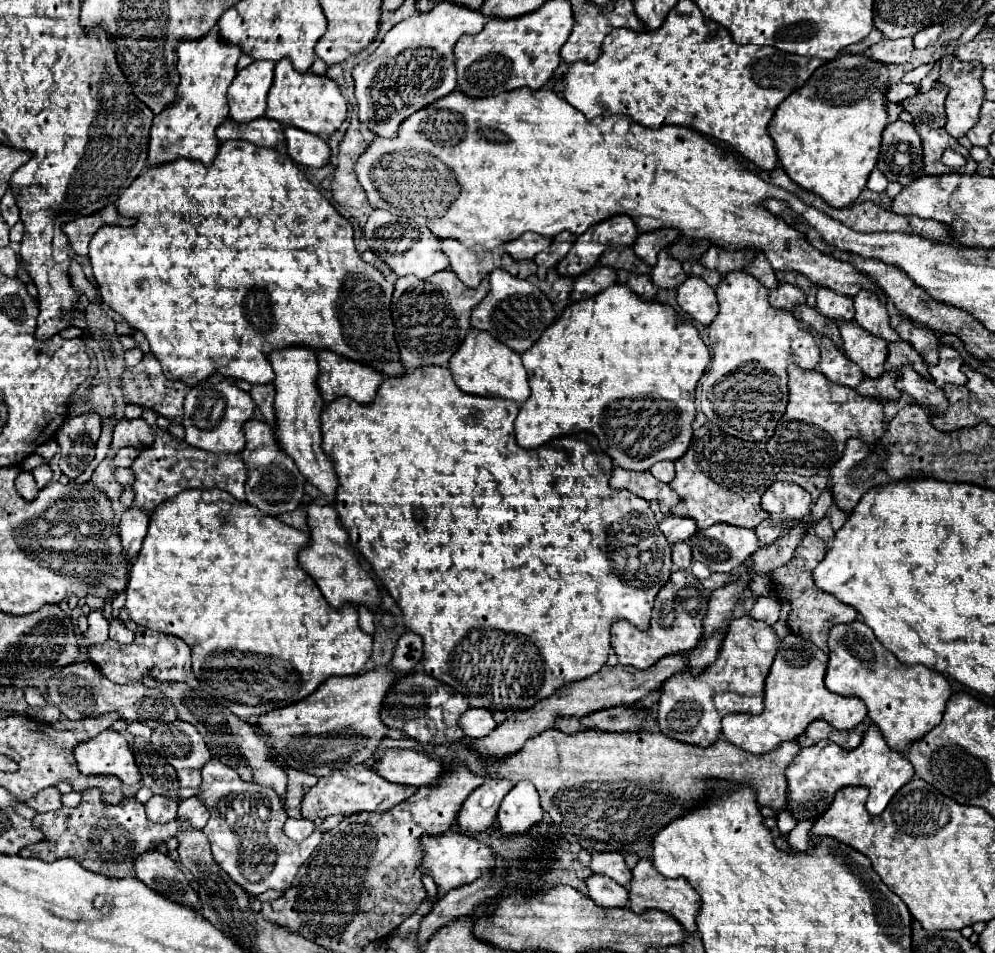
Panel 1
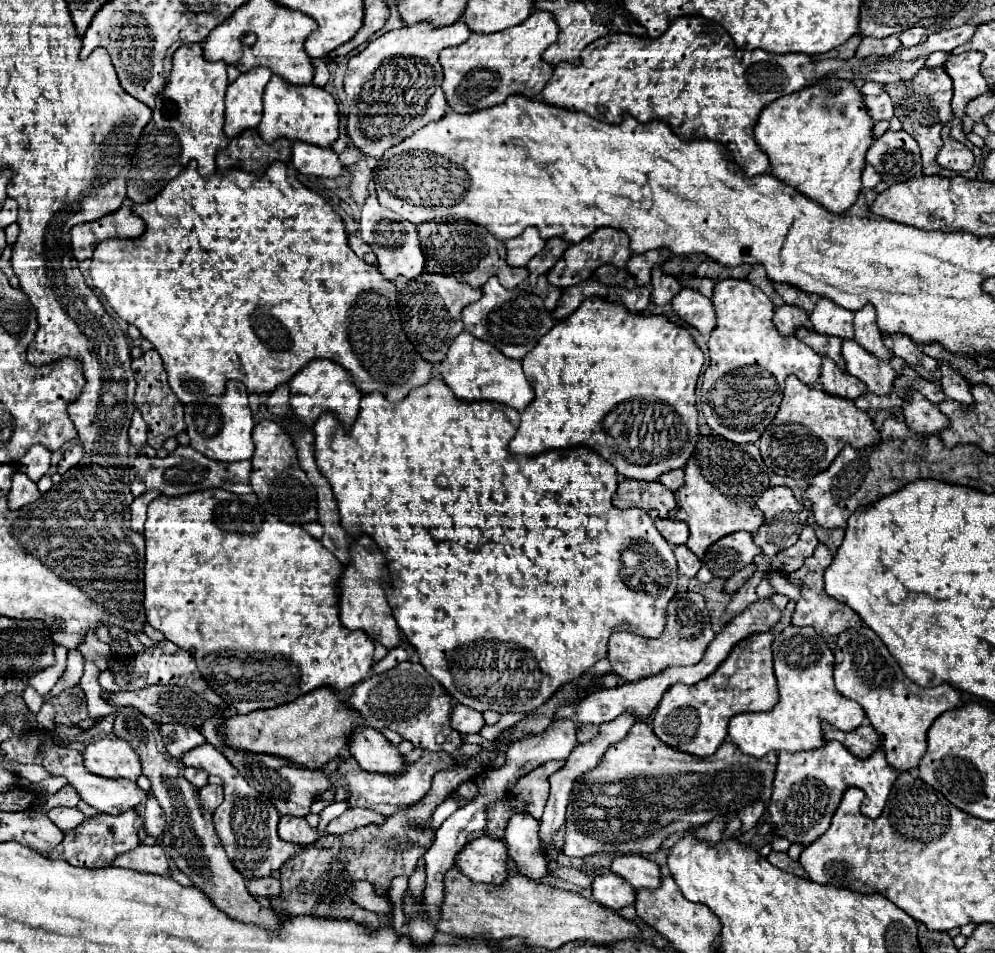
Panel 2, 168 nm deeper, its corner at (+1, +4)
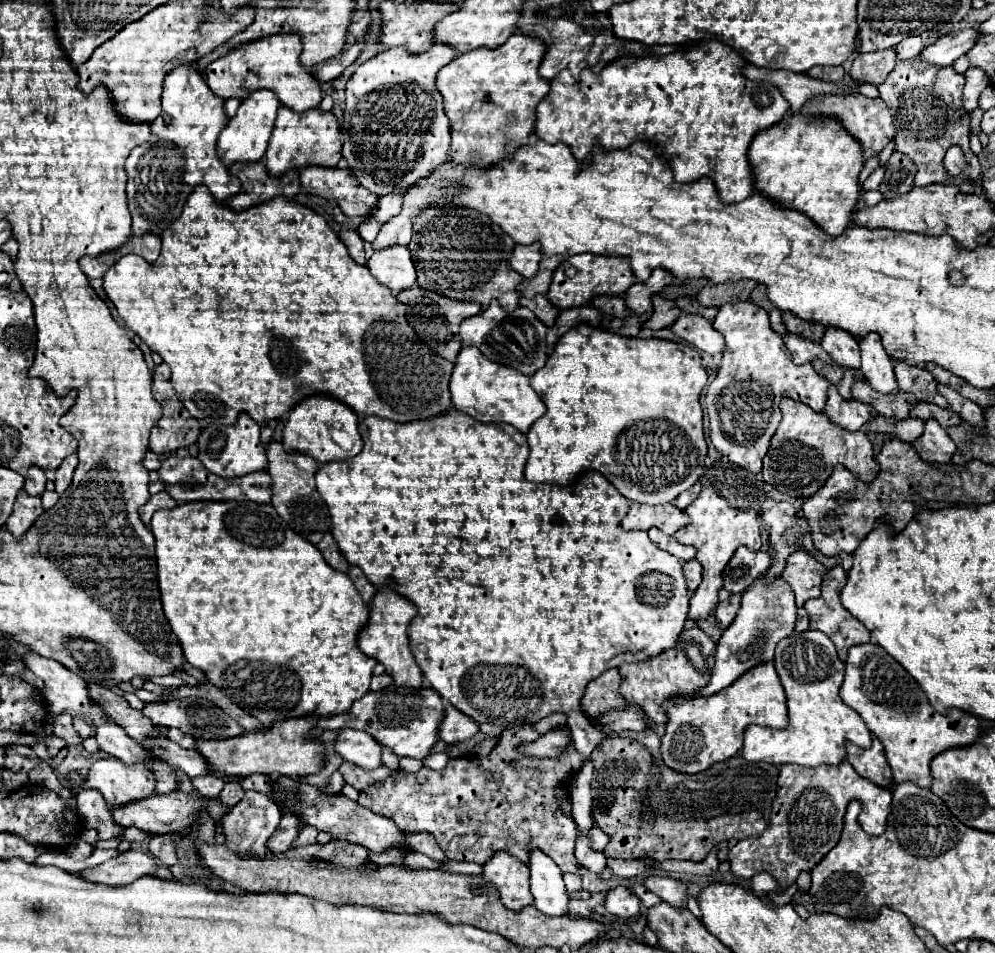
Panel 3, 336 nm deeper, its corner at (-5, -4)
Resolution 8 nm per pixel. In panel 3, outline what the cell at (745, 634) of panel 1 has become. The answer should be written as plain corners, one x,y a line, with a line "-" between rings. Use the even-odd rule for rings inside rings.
772,661
760,663
756,667
752,667
750,671
746,671
744,675
740,675
732,685
728,685
726,689
710,695
710,697
696,697
696,699
688,699
680,705
672,705
666,709
668,721
666,721
666,733
662,737
662,761
674,769
674,771
682,771
682,773
700,773
708,767
712,767
718,761
726,761
732,755
738,753
738,749
742,747
742,733
748,725
756,723
756,725
764,725
764,727
776,727
776,729
784,729
788,725
788,711
786,711
786,695
782,689
782,683
778,679
778,673
774,669

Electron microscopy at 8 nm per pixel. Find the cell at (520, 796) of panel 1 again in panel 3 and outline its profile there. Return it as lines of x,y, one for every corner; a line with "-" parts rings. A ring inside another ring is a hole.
540,849
528,851
528,869
530,869
530,891
534,897
534,907
546,915
564,915
568,913
568,891
562,881
562,871
558,865

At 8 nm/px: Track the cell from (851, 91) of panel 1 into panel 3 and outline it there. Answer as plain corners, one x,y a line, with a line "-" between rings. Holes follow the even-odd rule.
792,113
784,117
780,123
762,129
752,139
748,157
754,165
754,175
756,175
754,183
758,191
772,197
784,207
794,207
806,213
816,225
824,227
828,235
840,235
850,225
854,205
858,203
860,197
858,175
864,169
864,149
858,143
858,139
854,139
836,117

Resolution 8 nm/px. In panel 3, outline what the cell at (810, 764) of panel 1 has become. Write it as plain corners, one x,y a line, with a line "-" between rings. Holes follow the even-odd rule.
842,761
842,765
834,767
820,765
816,769
802,765
782,765
778,777
778,793
772,803
770,827
756,839
756,843
754,839
744,839
730,849
728,859
732,871
738,877
746,879
754,877
760,871
768,871
778,879
780,889
786,889
796,881
802,869
810,871
838,843
844,811
852,799
858,799
864,805
858,817
862,829
868,835
882,835
892,801
890,787
880,787
860,777
848,761

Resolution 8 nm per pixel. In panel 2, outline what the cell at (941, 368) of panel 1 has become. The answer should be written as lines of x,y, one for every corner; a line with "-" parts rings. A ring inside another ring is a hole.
938,361
942,367
942,391
946,393
948,399
958,401
962,405
972,405
972,393
970,393
970,385
958,375
958,371
954,371
952,367
948,367
946,363

